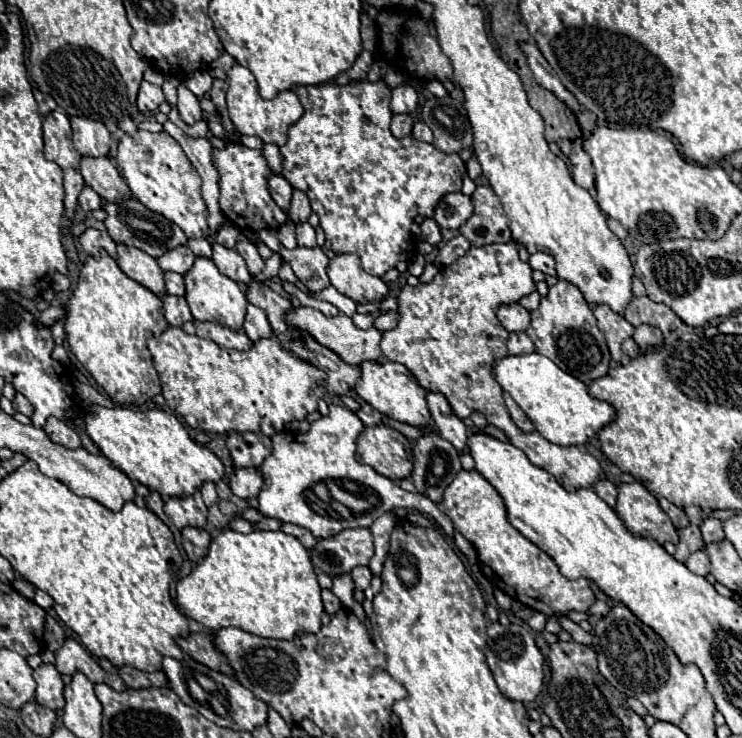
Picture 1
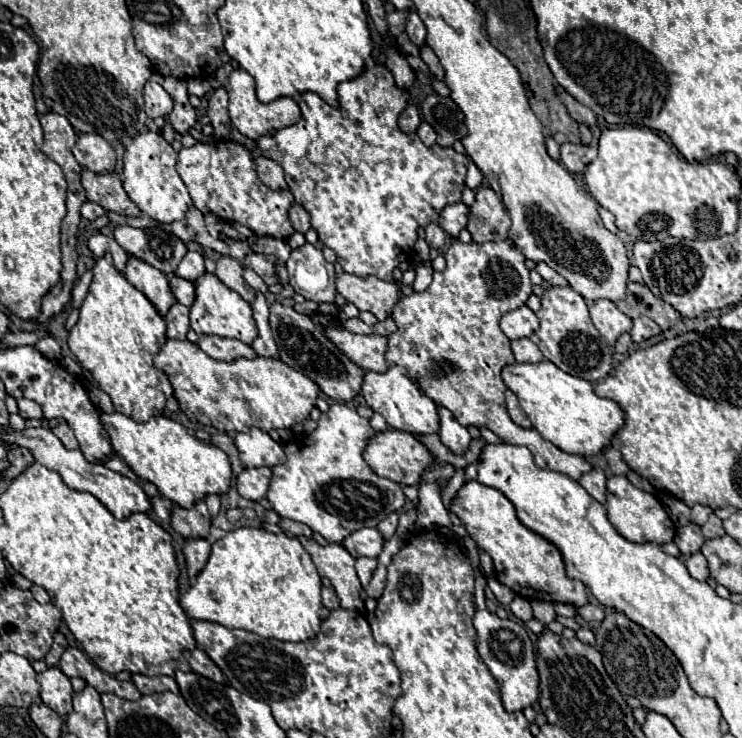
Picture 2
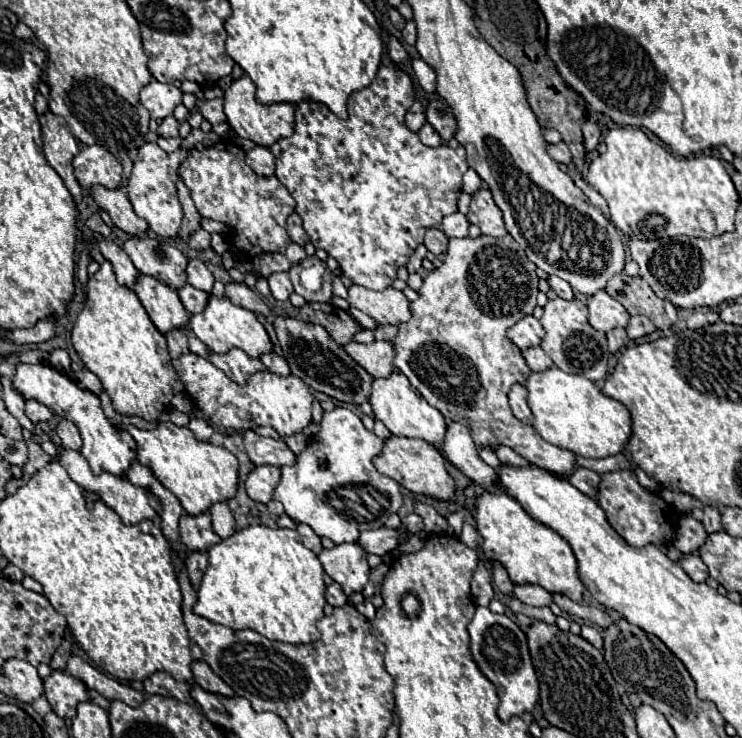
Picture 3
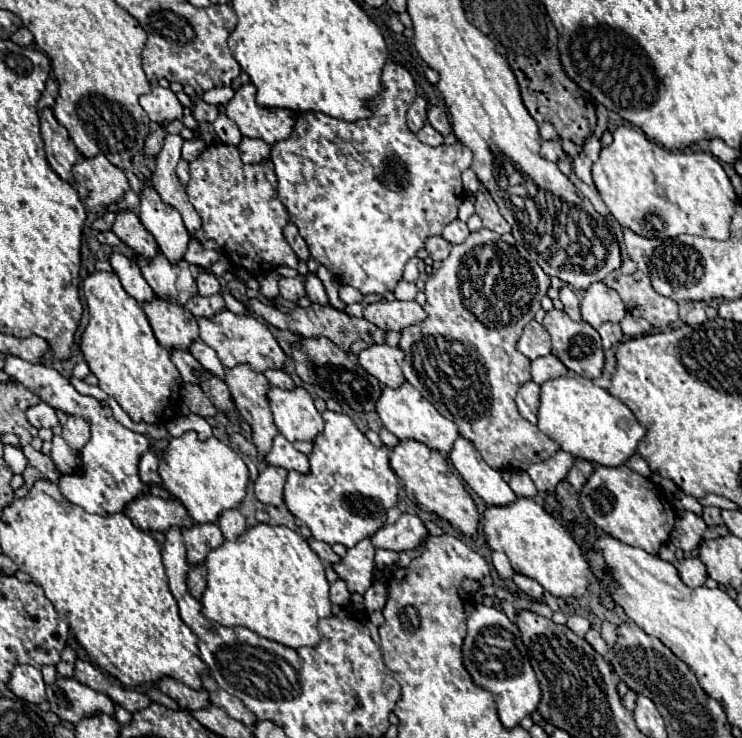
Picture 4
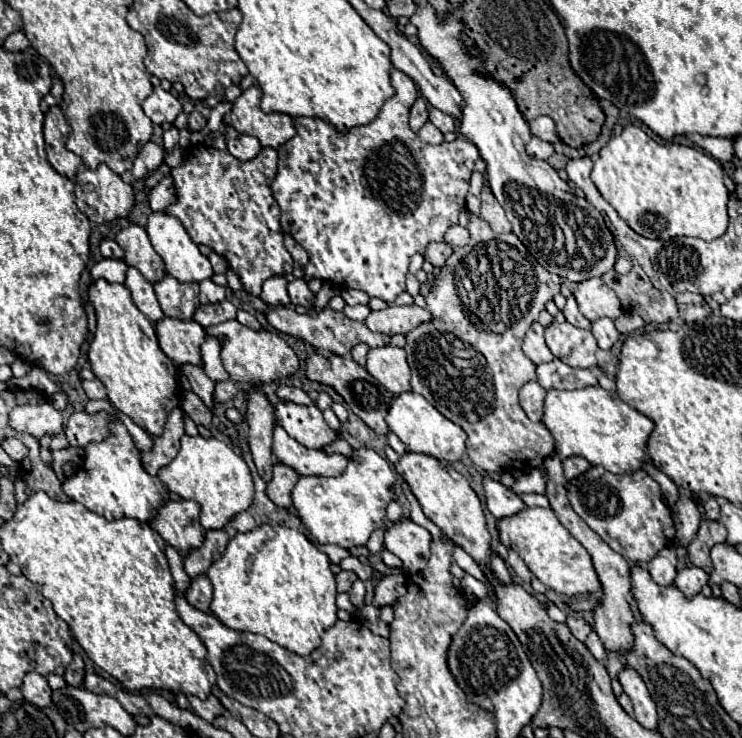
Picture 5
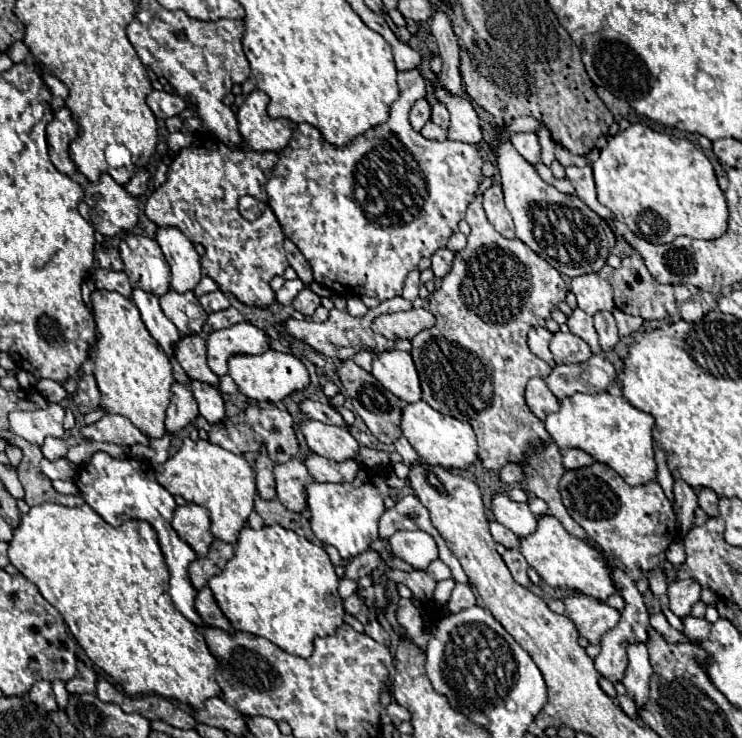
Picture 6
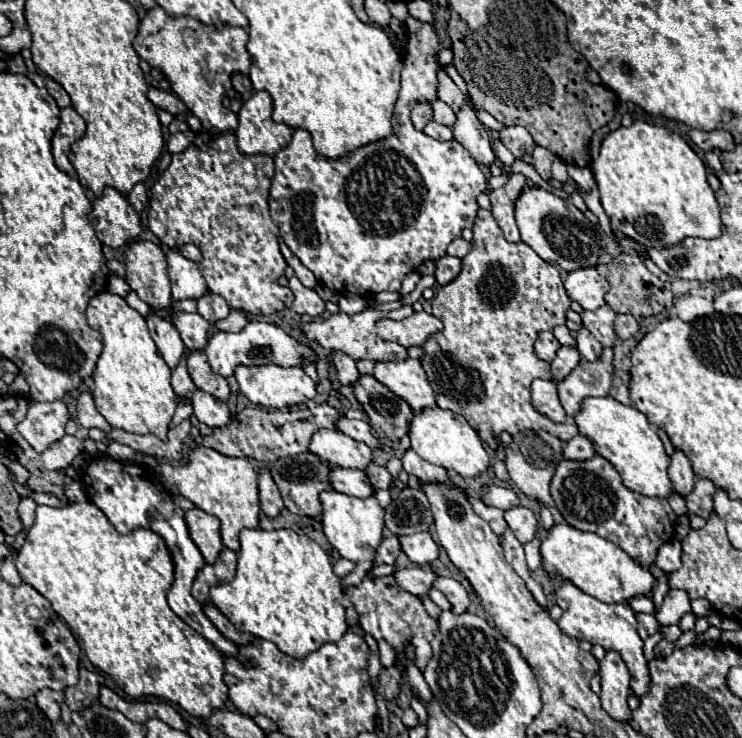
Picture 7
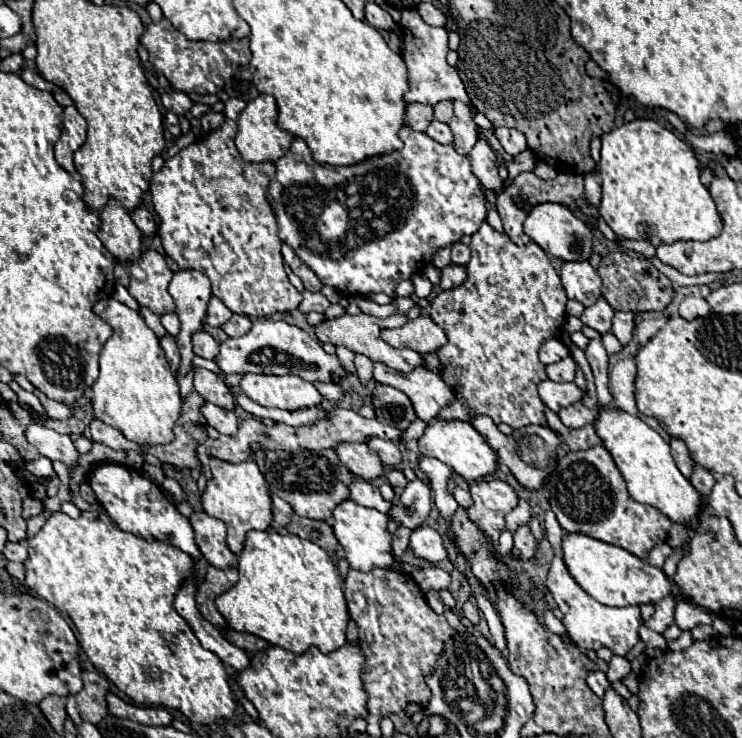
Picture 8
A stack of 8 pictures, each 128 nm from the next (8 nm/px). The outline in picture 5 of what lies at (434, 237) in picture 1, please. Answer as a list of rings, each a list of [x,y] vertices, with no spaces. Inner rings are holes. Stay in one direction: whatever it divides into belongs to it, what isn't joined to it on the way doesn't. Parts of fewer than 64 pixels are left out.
[[[430,242],[426,252],[424,252],[424,258],[436,266],[436,268],[442,268],[446,258],[452,254],[452,248],[446,244],[446,242]]]

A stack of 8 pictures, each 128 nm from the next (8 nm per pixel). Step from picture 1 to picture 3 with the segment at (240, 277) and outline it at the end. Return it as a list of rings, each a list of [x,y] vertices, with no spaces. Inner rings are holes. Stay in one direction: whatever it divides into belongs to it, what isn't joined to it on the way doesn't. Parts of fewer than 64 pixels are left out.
[[[226,282],[224,284],[224,288],[226,288],[226,296],[234,302],[234,304],[238,304],[238,306],[242,306],[242,308],[248,308],[248,310],[252,310],[252,312],[260,312],[260,314],[268,314],[268,306],[262,302],[262,298],[252,290],[252,288],[248,288],[246,284],[236,284],[236,282]]]

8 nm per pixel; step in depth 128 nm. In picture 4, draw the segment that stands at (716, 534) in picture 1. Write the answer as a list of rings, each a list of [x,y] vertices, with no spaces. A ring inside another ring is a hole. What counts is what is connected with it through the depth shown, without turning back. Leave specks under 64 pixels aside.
[[[704,508],[704,514],[702,514],[704,522],[712,528],[712,526],[720,526],[722,524],[722,516],[720,516],[720,508]]]

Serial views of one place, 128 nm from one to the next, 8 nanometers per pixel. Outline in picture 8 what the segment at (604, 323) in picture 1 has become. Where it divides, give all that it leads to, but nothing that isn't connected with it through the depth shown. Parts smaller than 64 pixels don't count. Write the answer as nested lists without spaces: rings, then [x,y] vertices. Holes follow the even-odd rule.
[[[564,262],[560,270],[562,286],[570,300],[578,300],[584,306],[592,306],[602,294],[602,280],[590,262]]]

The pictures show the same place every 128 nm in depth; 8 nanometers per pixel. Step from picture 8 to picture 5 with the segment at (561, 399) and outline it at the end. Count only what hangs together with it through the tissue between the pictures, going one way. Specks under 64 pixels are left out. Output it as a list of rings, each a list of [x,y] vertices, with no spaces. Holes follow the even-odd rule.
[[[528,382],[520,388],[520,406],[532,422],[540,422],[544,414],[546,390],[538,382]]]

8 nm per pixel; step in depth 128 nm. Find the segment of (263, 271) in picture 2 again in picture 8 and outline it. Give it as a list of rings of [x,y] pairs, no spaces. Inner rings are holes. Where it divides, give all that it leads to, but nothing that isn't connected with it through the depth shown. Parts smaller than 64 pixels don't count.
[[[304,290],[302,292],[302,302],[300,302],[300,306],[298,306],[298,310],[300,312],[304,312],[304,314],[308,314],[308,312],[326,312],[326,308],[330,306],[330,302],[328,302],[328,298],[326,296],[322,296],[320,292],[310,292],[310,290]]]

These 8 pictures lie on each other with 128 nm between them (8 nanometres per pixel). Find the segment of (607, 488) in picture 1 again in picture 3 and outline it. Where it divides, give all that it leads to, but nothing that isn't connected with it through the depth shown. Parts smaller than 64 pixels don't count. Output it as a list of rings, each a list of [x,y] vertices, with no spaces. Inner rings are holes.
[[[576,468],[574,474],[570,476],[570,484],[572,486],[578,486],[578,490],[582,490],[584,494],[590,494],[590,496],[596,496],[598,492],[598,484],[600,484],[600,474],[594,472],[594,470],[588,470],[588,468]]]

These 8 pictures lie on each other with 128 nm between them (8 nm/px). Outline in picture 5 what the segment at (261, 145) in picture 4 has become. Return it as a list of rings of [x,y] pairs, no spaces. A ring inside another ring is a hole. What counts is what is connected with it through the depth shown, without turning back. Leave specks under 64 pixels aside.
[[[226,126],[224,136],[228,142],[230,154],[234,154],[238,160],[252,160],[262,150],[258,138],[252,138],[248,134],[238,134],[232,126]]]

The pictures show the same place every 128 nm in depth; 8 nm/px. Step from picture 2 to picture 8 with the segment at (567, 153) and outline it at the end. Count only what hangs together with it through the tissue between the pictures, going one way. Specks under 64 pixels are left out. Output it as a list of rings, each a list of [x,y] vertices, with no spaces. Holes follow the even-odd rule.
[[[496,128],[496,138],[502,142],[504,150],[512,156],[528,150],[528,142],[526,142],[526,136],[520,132],[520,130],[514,130],[514,128]]]

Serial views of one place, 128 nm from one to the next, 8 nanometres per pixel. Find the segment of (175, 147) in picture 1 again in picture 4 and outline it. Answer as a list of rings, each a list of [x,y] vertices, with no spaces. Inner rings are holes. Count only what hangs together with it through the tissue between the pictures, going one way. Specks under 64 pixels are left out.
[[[198,134],[196,140],[184,142],[184,146],[182,146],[182,158],[184,158],[186,162],[192,162],[194,158],[198,158],[198,154],[200,154],[204,148],[206,148],[206,144],[204,144],[204,140],[202,140],[200,134]],[[150,178],[140,190],[138,218],[156,238],[158,248],[162,250],[162,254],[166,254],[166,258],[170,258],[170,262],[178,262],[178,258],[184,258],[190,234],[182,222],[180,212],[162,202]]]

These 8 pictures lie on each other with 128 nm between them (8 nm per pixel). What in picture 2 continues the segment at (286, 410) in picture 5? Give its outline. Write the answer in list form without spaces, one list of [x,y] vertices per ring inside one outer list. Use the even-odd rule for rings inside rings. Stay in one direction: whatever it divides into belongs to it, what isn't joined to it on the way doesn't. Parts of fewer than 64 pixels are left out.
[[[168,338],[154,356],[154,366],[168,376],[180,410],[190,420],[220,432],[246,432],[252,426],[262,432],[290,428],[310,418],[310,410],[320,394],[314,380],[278,358],[256,356],[252,360],[236,358],[234,362],[220,362],[204,354],[190,340]]]

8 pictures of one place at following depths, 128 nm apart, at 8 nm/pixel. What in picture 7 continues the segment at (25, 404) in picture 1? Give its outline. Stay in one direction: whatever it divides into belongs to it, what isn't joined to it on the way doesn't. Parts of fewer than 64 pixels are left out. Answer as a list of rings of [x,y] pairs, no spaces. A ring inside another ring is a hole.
[[[62,400],[32,402],[26,418],[18,424],[18,432],[36,452],[44,452],[52,442],[64,436],[64,424],[68,420],[70,412]]]

